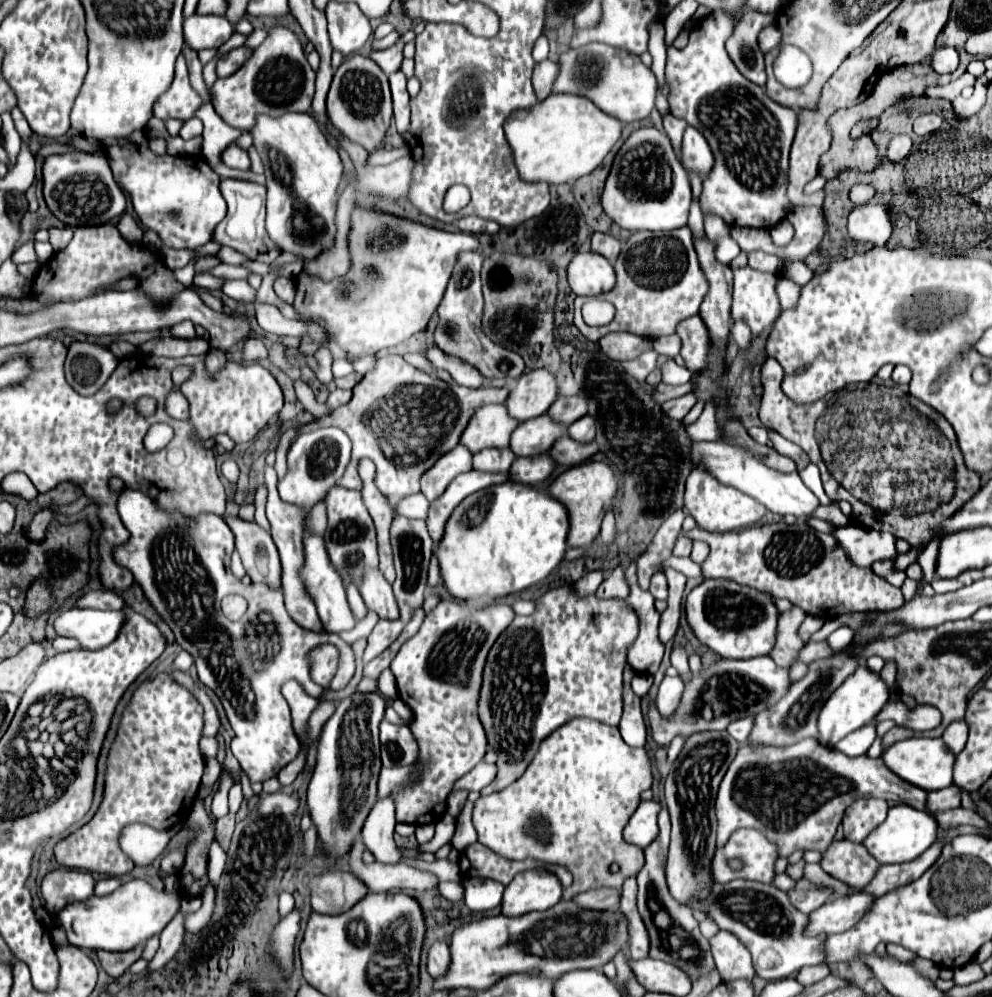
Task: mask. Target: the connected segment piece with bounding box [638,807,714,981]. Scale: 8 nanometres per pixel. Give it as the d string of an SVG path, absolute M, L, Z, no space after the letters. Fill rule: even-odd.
M662 807L658 815L658 825L660 825L660 835L652 841L652 845L644 849L646 865L638 873L638 911L650 933L650 957L682 967L682 971L686 971L686 975L690 975L690 979L696 981L714 969L714 959L710 953L710 943L702 937L698 929L698 921L692 917L688 907L682 907L682 903L678 903L670 895L666 887L664 867L671 837L671 821L666 807Z

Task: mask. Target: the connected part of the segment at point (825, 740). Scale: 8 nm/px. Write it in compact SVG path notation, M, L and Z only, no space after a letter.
M866 665L858 667L858 671L854 671L854 675L850 675L850 679L846 679L846 683L842 683L842 687L838 687L830 695L830 699L824 703L820 717L818 717L820 743L834 747L848 733L868 725L878 715L878 711L888 703L888 693L890 689L886 681L880 677L880 673L870 671Z

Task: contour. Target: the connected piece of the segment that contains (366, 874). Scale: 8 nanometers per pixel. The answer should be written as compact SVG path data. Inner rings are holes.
M360 841L354 843L350 851L350 871L370 887L372 893L384 893L384 891L412 891L412 889L430 889L438 885L438 879L432 873L412 869L408 865L396 863L396 865L384 865L384 863L364 863L362 861L364 844Z

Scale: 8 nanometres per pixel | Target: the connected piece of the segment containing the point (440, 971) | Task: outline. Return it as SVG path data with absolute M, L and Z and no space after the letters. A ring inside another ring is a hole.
M436 941L428 953L428 973L434 979L438 979L438 977L446 975L448 967L450 967L450 949L446 943Z

